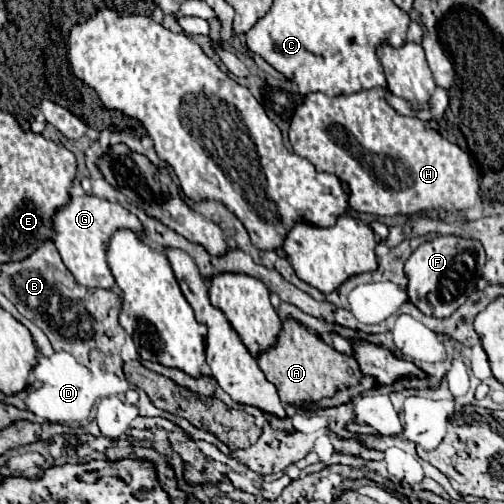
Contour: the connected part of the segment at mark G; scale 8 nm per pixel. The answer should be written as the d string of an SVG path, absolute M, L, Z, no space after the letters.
M81 195L73 197L71 203L55 213L55 235L53 243L57 251L63 257L63 263L73 273L75 281L85 287L99 287L99 289L111 289L115 285L113 273L107 263L107 243L113 235L113 231L129 229L141 237L145 237L145 229L137 215L129 213L119 203L111 203L107 199L99 199L95 195Z

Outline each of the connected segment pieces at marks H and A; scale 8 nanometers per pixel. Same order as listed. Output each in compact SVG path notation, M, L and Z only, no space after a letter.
M381 87L371 91L359 91L353 95L339 95L333 99L323 93L309 93L293 113L289 141L293 145L293 151L299 157L309 159L317 171L333 173L339 179L347 181L351 187L349 205L361 213L371 213L377 217L389 215L393 217L393 215L413 215L431 209L463 211L471 209L477 203L479 177L469 155L461 151L459 145L427 131L419 119L397 115L387 105L385 91Z
M289 319L283 323L283 331L275 347L257 357L257 363L265 377L277 387L277 393L285 405L303 407L309 401L333 397L339 389L347 389L359 383L361 371L353 357L335 351L319 335L309 333L303 325Z

